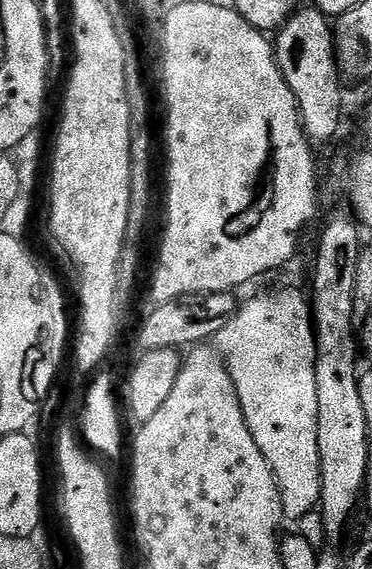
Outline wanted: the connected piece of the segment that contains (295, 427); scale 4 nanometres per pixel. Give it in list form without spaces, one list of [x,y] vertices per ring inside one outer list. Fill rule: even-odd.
[[[282,288],[279,292],[266,292],[263,296],[252,297],[213,336],[212,344],[236,386],[248,430],[252,438],[256,438],[260,454],[264,454],[268,466],[272,466],[282,499],[282,515],[287,521],[297,522],[319,507],[320,498],[320,450],[316,438],[316,342],[307,293],[303,289],[301,292],[298,288]]]

